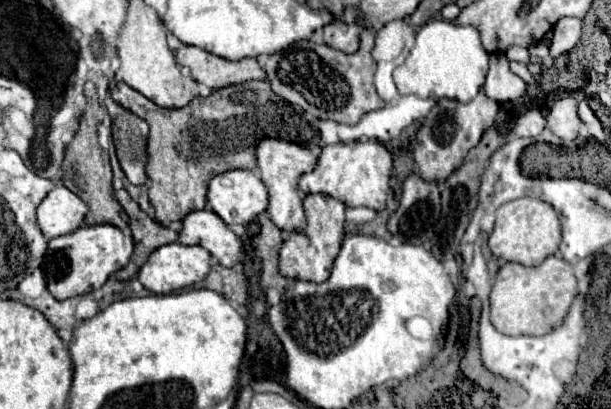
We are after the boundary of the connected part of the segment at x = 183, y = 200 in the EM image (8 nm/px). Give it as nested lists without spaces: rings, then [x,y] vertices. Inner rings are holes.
[[[250,80],[246,84],[222,88],[218,92],[212,92],[208,98],[194,98],[188,106],[180,110],[160,108],[124,82],[118,82],[114,86],[112,98],[132,114],[146,120],[150,126],[146,164],[146,174],[150,178],[148,196],[156,210],[156,220],[164,226],[174,220],[182,220],[190,210],[194,212],[204,208],[208,182],[216,172],[226,172],[234,168],[254,170],[256,146],[260,140],[272,136],[306,148],[318,144],[318,132],[312,132],[312,126],[300,114],[296,114],[286,100],[278,98],[272,92],[268,80]],[[190,132],[222,132],[222,144],[212,144],[212,154],[216,152],[212,164],[194,162]]]

